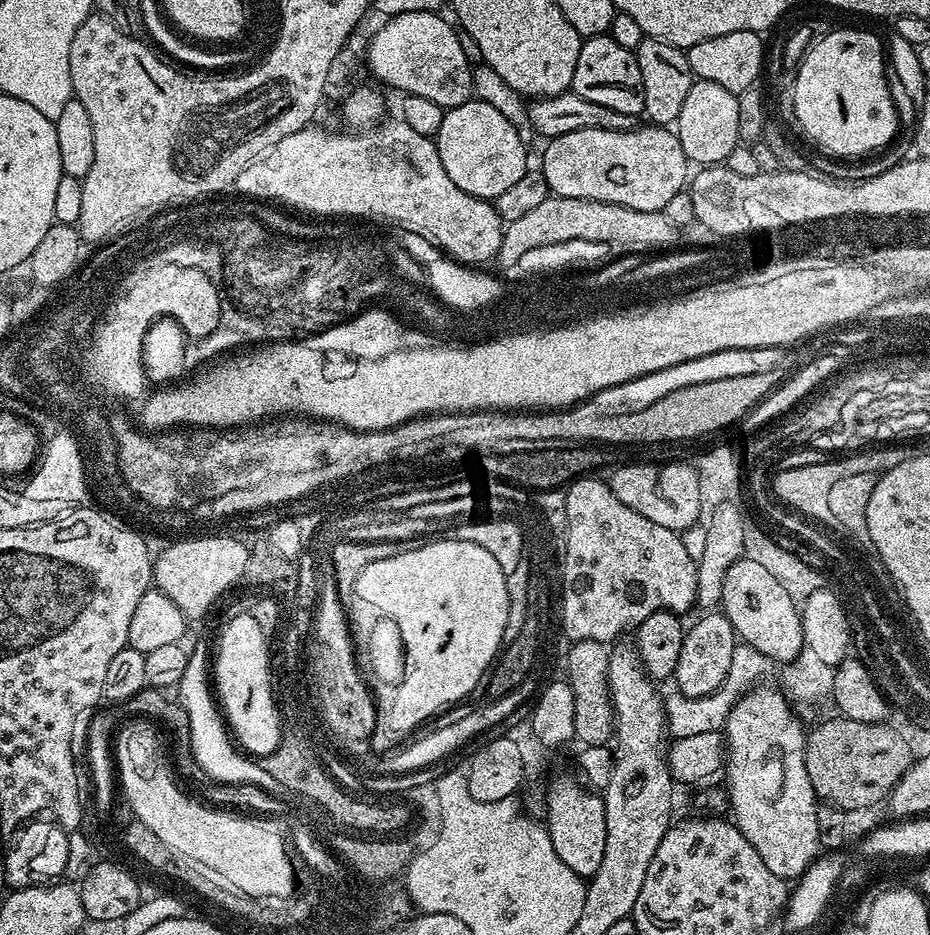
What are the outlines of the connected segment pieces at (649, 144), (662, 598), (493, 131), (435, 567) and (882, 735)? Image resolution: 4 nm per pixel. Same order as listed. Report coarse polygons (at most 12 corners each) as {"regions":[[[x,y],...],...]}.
{"regions":[[[668,126],[574,130],[547,191],[664,212],[690,161]],[[630,506],[596,514],[571,638],[612,642],[696,604],[697,561]],[[477,98],[434,139],[454,186],[495,201],[530,168],[526,144]],[[441,538],[373,560],[355,596],[397,623],[391,689],[420,725],[493,667],[507,578]],[[824,720],[804,742],[821,801],[875,808],[914,763],[891,723]]]}

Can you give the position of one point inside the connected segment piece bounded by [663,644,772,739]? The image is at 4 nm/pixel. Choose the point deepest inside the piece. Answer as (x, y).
(684, 717)

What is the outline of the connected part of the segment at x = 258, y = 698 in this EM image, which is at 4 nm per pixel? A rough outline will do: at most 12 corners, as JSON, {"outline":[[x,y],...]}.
{"outline":[[234,617],[214,652],[214,692],[235,743],[279,746],[264,640]]}

